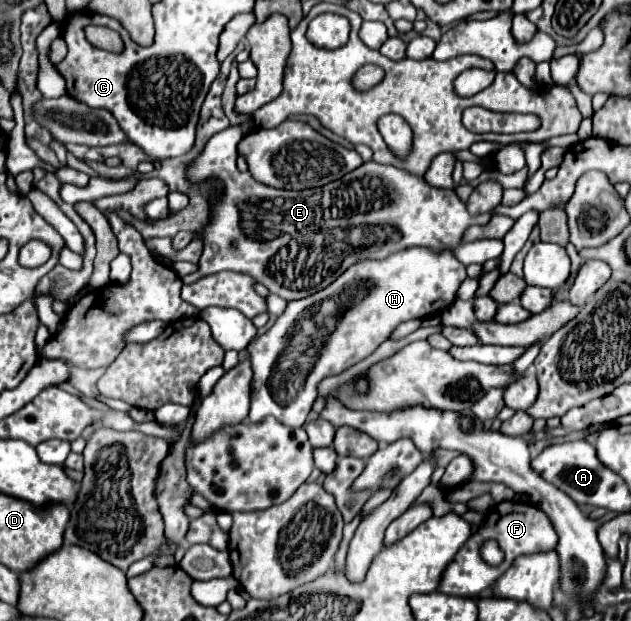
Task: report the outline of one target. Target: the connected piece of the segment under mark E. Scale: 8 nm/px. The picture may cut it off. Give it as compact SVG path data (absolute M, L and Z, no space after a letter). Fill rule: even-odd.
M240 126L218 132L188 164L188 182L202 183L213 175L223 181L224 191L211 199L211 217L200 236L206 244L198 264L200 270L181 278L184 284L230 270L252 276L258 284L264 284L270 294L282 296L284 300L298 300L326 288L358 260L382 260L408 246L454 248L456 258L464 266L484 264L502 254L502 240L462 244L464 230L472 224L486 224L486 220L492 218L490 214L472 216L462 200L448 196L444 188L432 188L420 176L370 160L340 180L316 190L276 190L256 182L250 172L238 172L236 144L242 136ZM374 192L388 194L388 200L384 200L378 210L370 210L370 194ZM422 206L436 206L438 210L428 224L422 220Z

